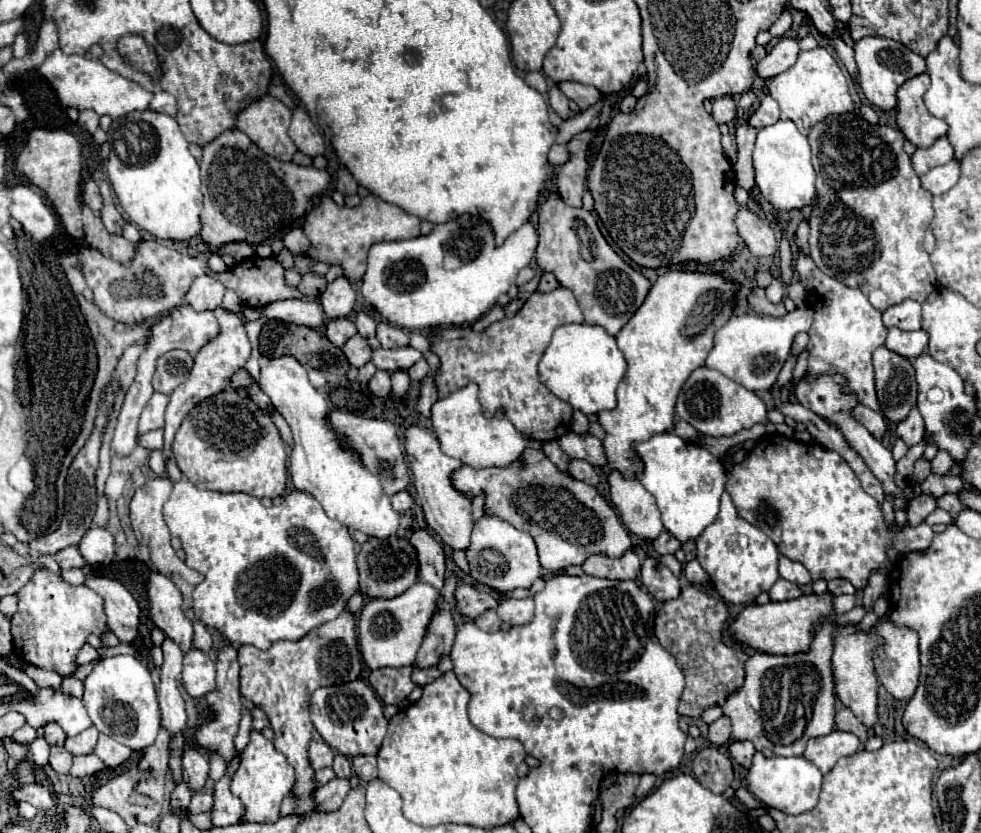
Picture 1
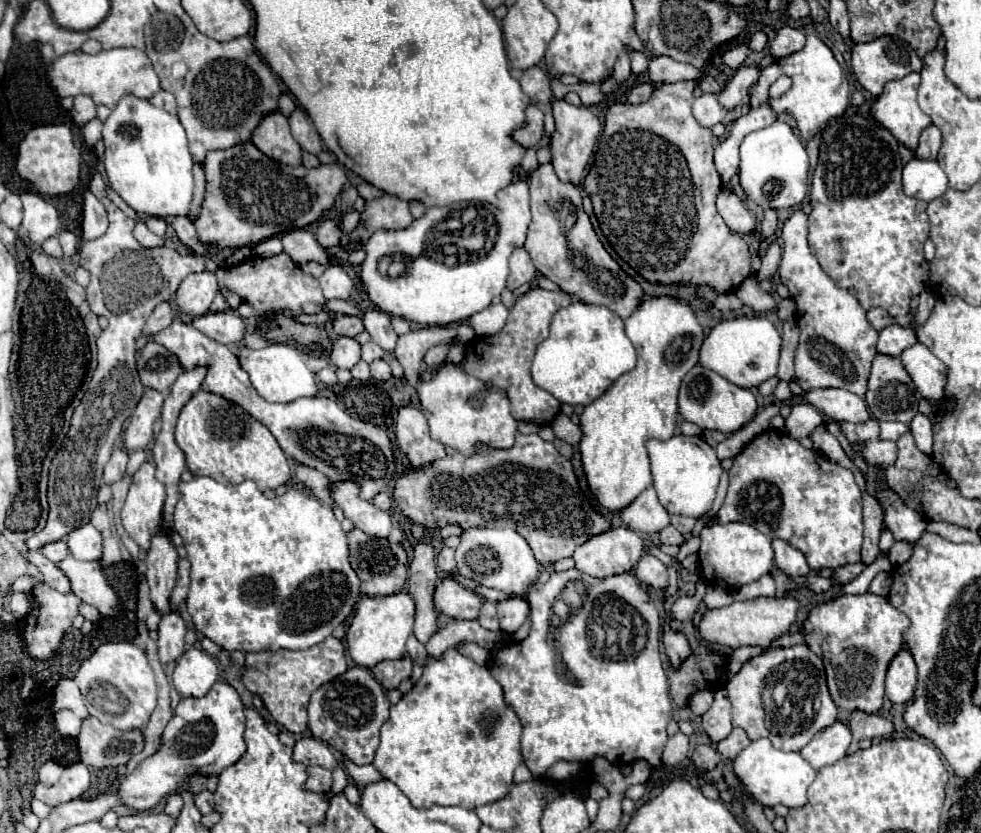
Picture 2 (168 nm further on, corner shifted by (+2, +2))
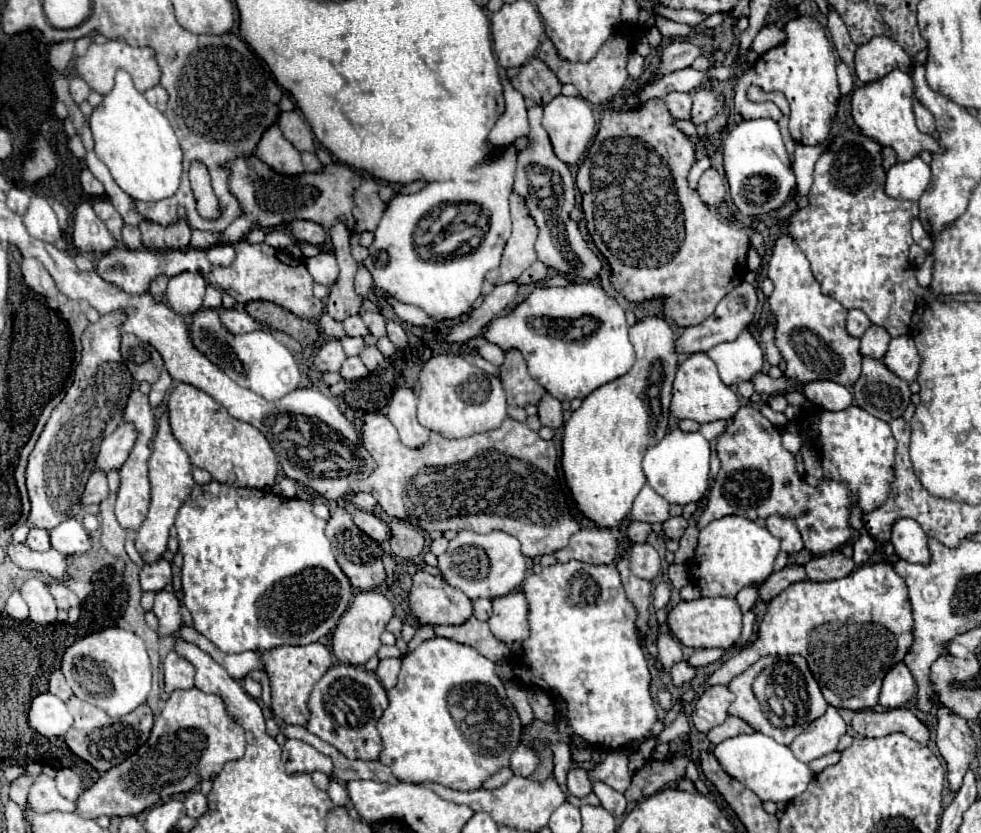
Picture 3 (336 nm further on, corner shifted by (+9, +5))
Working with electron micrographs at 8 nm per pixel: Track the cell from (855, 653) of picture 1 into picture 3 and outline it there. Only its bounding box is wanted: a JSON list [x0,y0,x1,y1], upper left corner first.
[657,563,912,745]

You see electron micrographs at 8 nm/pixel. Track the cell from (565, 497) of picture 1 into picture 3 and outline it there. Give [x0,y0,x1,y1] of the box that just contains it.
[354,413,652,565]

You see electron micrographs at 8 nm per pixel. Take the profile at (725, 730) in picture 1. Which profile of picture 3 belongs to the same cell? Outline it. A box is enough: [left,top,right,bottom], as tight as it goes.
[692,685,734,733]

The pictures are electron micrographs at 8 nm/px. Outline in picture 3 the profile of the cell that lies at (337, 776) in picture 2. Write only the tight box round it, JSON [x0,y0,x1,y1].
[328,779,348,805]

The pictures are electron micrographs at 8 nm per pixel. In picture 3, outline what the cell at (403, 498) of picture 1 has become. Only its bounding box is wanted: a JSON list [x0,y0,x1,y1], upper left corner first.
[354,493,376,511]

